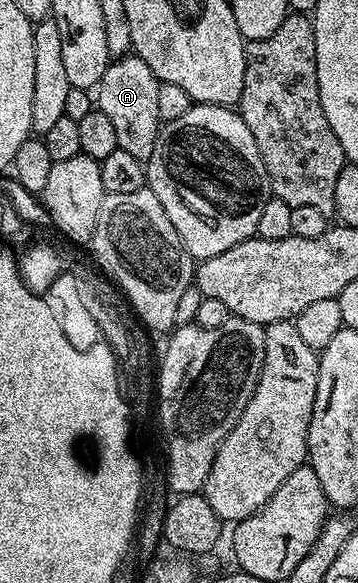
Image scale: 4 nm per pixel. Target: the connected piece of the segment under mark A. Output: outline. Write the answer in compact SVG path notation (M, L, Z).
M134 56L116 58L108 65L105 76L101 76L97 87L97 108L109 116L117 131L117 144L120 150L129 152L137 161L146 164L153 156L153 144L157 144L160 121L157 116L157 88L160 81L153 68L145 60Z

